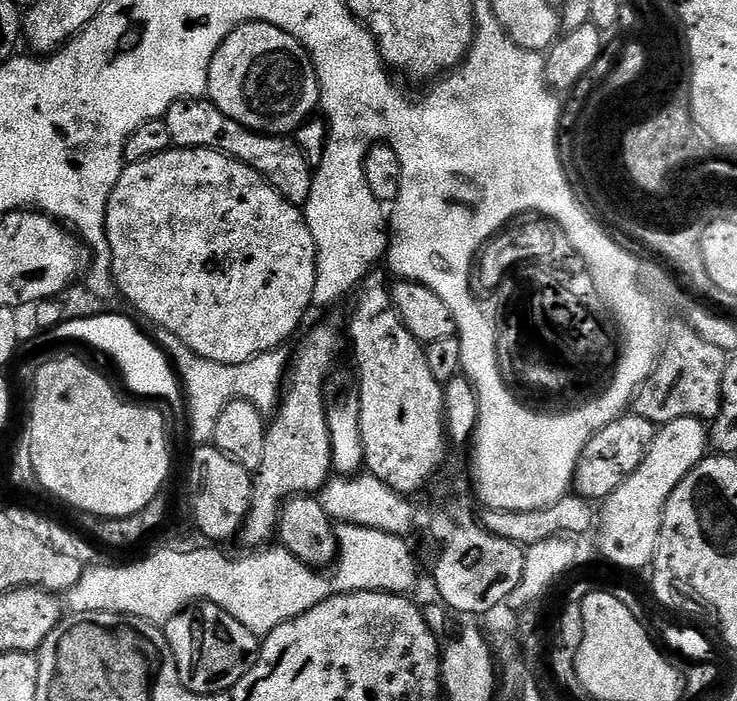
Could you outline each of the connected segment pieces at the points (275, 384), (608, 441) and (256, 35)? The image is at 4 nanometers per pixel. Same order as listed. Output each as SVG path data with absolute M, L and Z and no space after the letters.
M165 328L155 333L154 340L174 365L186 404L188 400L188 416L192 419L192 436L197 440L197 445L204 446L211 441L218 414L222 414L224 407L232 400L248 400L261 410L272 410L279 405L284 377L290 363L289 353L284 353L284 350L263 352L250 362L241 364L219 364L194 354L194 350L190 350L182 338L174 338L174 334Z
M622 414L617 420L609 422L601 432L595 432L590 442L586 442L576 463L576 473L572 478L575 495L589 502L604 501L614 490L618 490L618 486L622 486L622 482L626 482L626 478L630 478L630 474L634 474L634 470L638 470L657 431L657 425L651 424L646 418Z
M263 22L236 28L222 42L222 46L218 46L210 62L206 96L214 106L218 106L218 110L222 110L222 114L226 114L226 118L234 118L234 122L268 136L291 137L315 113L312 111L315 108L317 111L322 104L320 79L316 76L316 67L308 49L286 34L286 30Z

